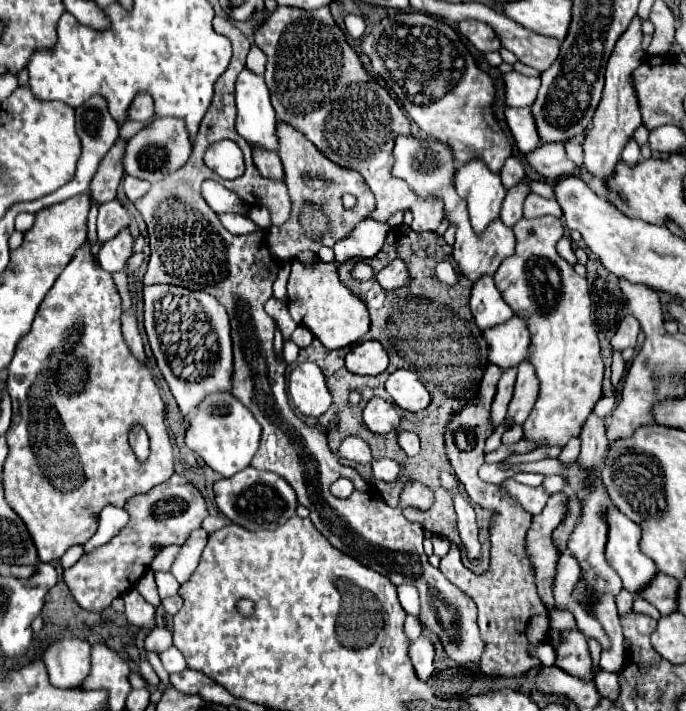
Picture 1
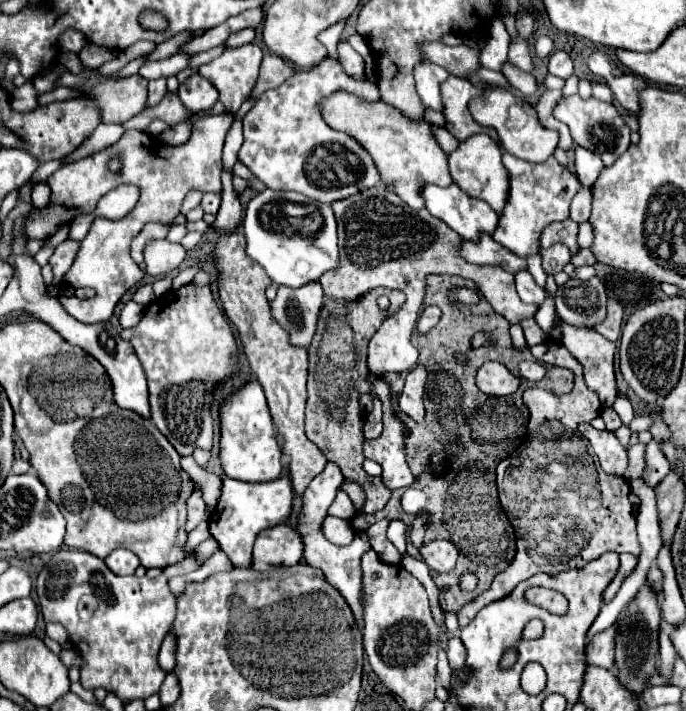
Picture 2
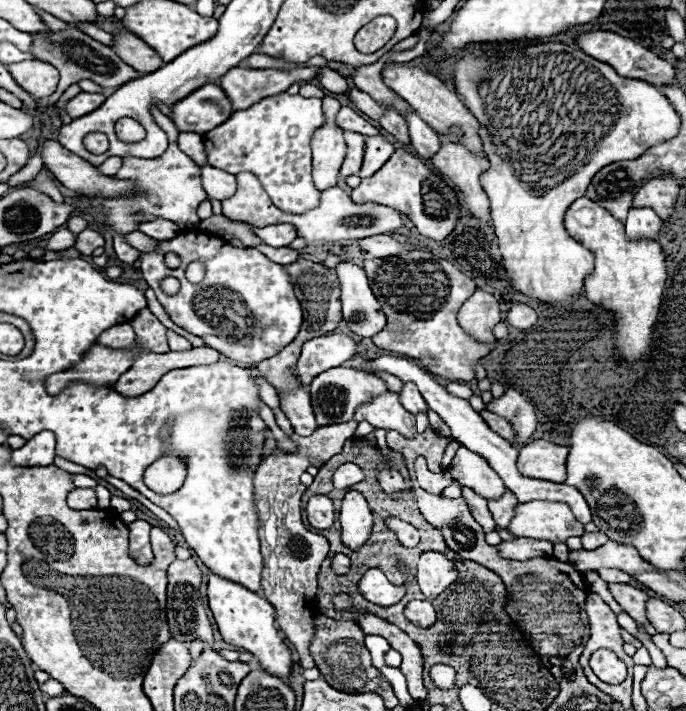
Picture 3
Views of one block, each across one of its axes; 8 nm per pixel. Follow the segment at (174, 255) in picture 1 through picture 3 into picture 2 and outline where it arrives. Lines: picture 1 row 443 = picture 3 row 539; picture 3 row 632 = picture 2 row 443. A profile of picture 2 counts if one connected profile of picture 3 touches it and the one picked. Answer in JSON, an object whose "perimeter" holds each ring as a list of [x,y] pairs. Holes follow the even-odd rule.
{"perimeter":[[[238,232],[220,234],[216,250],[214,250],[214,258],[220,262],[220,256],[228,256],[232,262],[232,266],[228,266],[226,270],[228,274],[222,274],[222,280],[220,280],[220,300],[224,304],[226,316],[230,318],[232,324],[236,324],[240,332],[240,340],[244,346],[244,354],[250,362],[250,368],[258,376],[258,382],[264,388],[274,424],[278,426],[278,432],[284,436],[284,454],[290,456],[290,474],[292,474],[294,490],[302,494],[306,486],[314,480],[314,476],[318,476],[326,466],[326,456],[304,434],[304,404],[307,400],[308,375],[307,350],[290,346],[286,332],[274,322],[270,314],[270,302],[266,300],[266,294],[264,294],[270,280],[266,278],[262,266],[258,266],[246,254],[246,238]]]}

